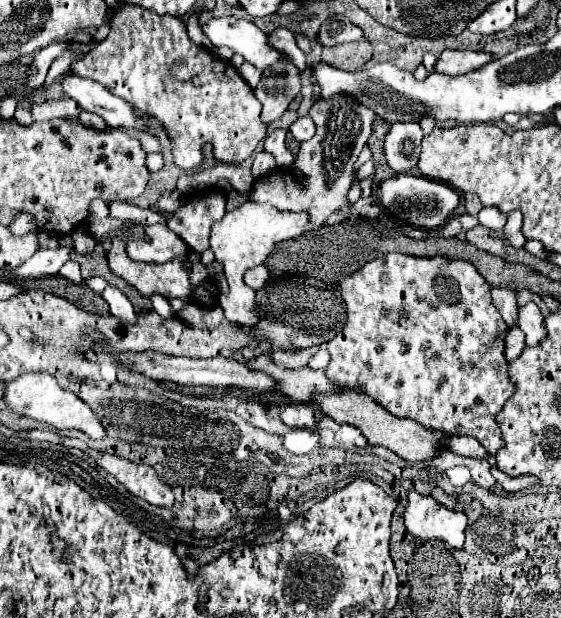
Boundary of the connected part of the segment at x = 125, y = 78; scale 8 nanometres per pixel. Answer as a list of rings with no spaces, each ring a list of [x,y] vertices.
[[[121,1],[115,9],[107,39],[95,45],[87,55],[75,59],[69,69],[77,77],[101,83],[109,93],[127,101],[135,111],[159,121],[171,141],[173,161],[183,171],[195,171],[203,163],[205,143],[211,143],[213,158],[219,163],[243,163],[267,135],[267,125],[259,119],[261,103],[255,99],[253,89],[229,61],[213,57],[209,49],[195,45],[187,37],[185,23],[179,17],[161,17],[149,9]]]

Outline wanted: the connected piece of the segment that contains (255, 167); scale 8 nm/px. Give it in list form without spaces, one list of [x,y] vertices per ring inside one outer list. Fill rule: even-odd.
[[[261,151],[261,153],[255,155],[255,161],[253,161],[253,165],[251,165],[251,175],[253,175],[253,179],[263,177],[263,175],[267,175],[267,173],[273,171],[273,169],[277,169],[277,165],[275,165],[275,157],[273,157],[271,153]]]

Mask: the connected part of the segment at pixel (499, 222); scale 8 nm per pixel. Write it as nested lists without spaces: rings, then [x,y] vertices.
[[[483,207],[483,209],[479,211],[477,219],[479,219],[479,223],[481,223],[483,227],[487,227],[487,229],[503,229],[505,223],[507,223],[507,215],[501,213],[501,211],[495,209],[495,207]]]

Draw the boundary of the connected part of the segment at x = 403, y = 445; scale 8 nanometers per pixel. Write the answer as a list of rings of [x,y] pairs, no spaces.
[[[341,389],[335,395],[317,395],[317,405],[321,407],[321,411],[325,415],[333,417],[337,423],[347,423],[347,425],[361,429],[361,433],[365,435],[369,445],[387,447],[389,451],[393,451],[397,457],[401,457],[405,461],[425,461],[425,459],[435,457],[435,453],[441,449],[441,439],[445,437],[439,431],[425,429],[423,425],[419,425],[411,419],[393,417],[389,411],[385,411],[381,405],[377,405],[371,397],[349,391],[349,389]]]

